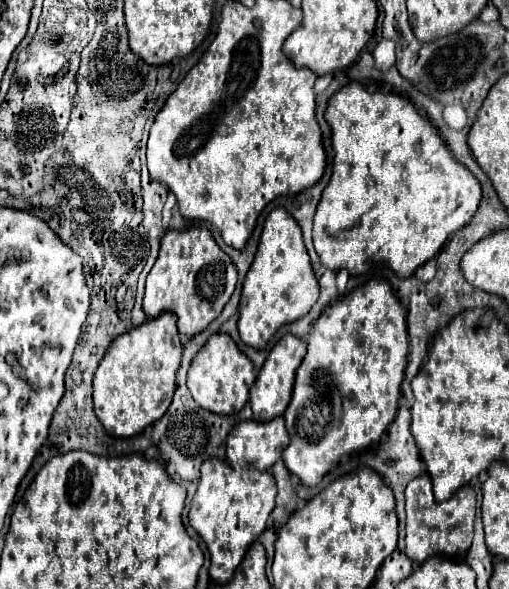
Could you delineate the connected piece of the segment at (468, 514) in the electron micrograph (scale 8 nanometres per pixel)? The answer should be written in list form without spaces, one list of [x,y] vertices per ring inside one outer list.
[[[419,475],[413,481],[409,481],[405,489],[405,499],[407,499],[407,509],[405,509],[407,511],[407,519],[405,519],[407,557],[417,563],[423,563],[427,557],[435,557],[435,555],[465,559],[465,553],[469,551],[471,537],[473,537],[473,519],[475,519],[475,509],[477,509],[475,491],[469,485],[465,485],[457,489],[451,499],[437,503],[433,499],[429,477]]]

